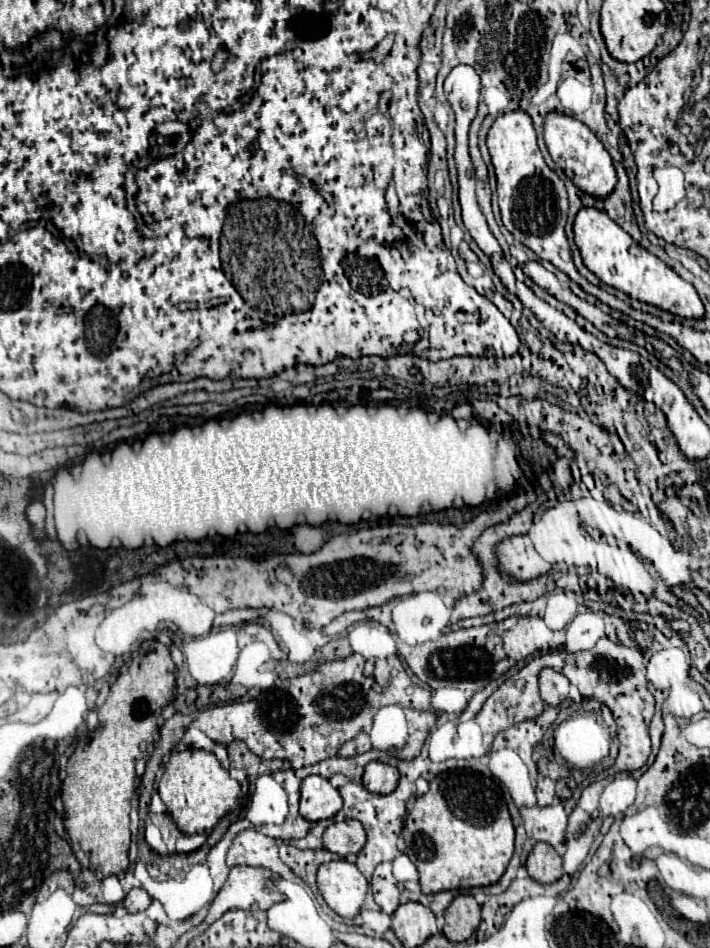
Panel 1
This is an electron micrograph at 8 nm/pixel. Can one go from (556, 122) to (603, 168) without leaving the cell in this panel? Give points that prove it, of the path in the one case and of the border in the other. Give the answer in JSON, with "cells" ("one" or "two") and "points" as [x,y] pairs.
{"cells":"one","points":[[588,153]]}

